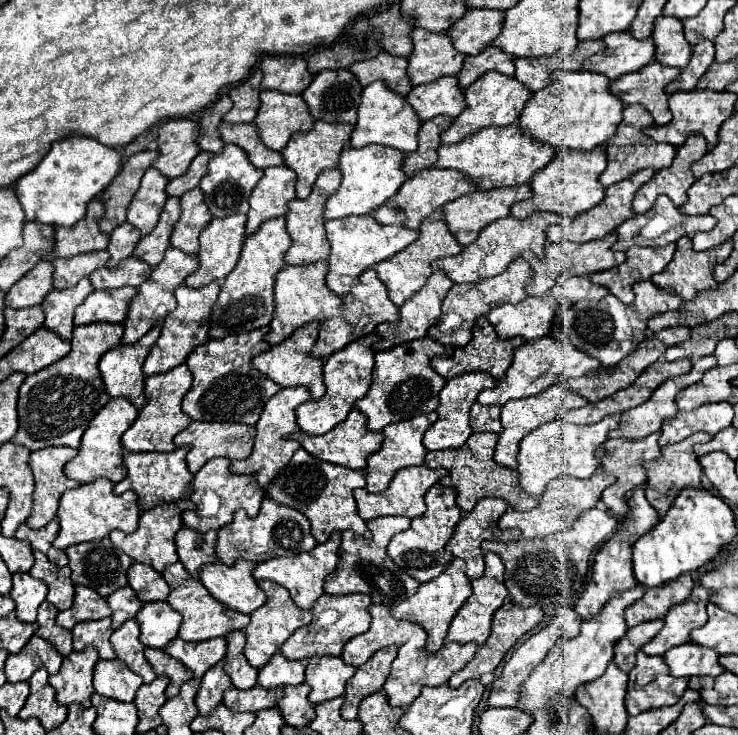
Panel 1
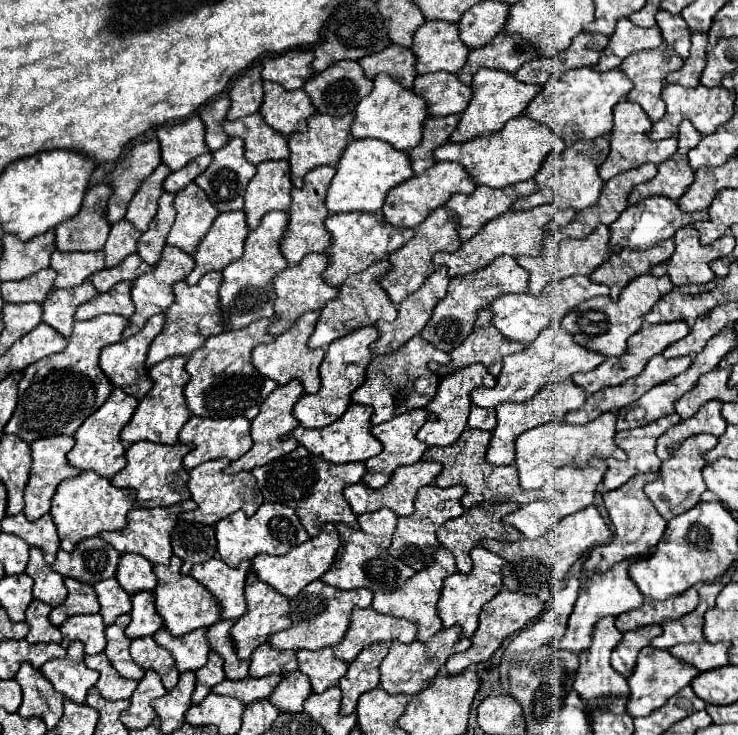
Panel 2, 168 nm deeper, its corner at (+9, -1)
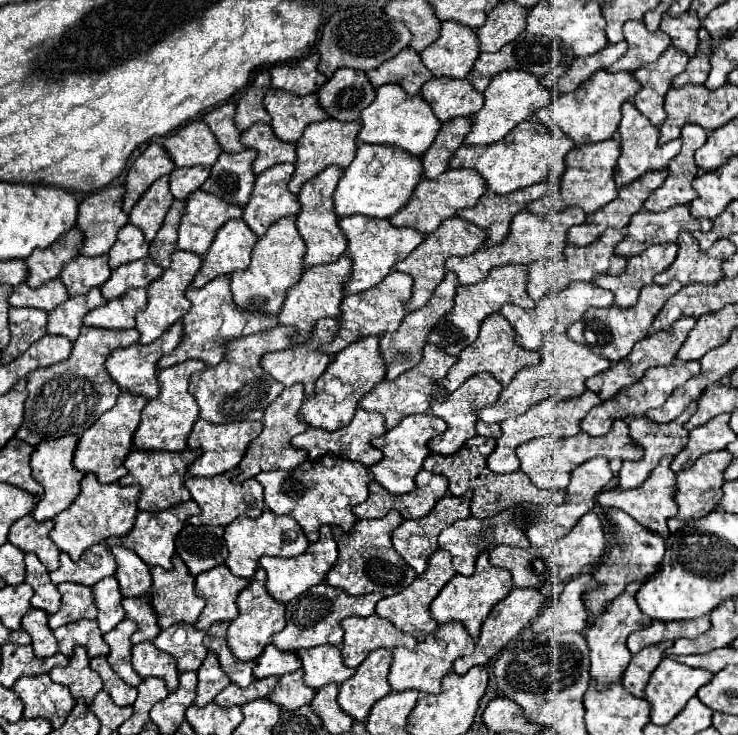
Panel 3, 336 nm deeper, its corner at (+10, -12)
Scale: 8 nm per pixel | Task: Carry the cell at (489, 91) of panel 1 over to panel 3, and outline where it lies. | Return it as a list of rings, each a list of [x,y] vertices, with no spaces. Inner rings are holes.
[[[508,70],[494,76],[484,90],[484,106],[478,114],[472,118],[472,128],[468,136],[464,138],[464,146],[490,146],[494,142],[500,142],[510,130],[514,130],[520,122],[528,120],[530,114],[534,114],[538,108],[546,106],[550,102],[550,90],[542,88],[538,84],[538,76],[526,74],[522,70]]]

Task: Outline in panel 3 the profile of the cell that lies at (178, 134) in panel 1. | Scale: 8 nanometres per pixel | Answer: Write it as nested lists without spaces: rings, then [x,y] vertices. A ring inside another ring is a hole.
[[[194,120],[168,136],[164,140],[164,148],[176,168],[212,166],[222,152],[204,120]]]

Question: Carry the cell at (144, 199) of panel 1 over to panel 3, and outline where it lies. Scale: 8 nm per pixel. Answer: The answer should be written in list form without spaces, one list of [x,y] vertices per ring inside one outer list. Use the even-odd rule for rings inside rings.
[[[162,176],[144,192],[144,196],[132,208],[130,222],[142,230],[148,242],[154,240],[172,202],[174,198],[170,196],[168,190],[168,176]]]

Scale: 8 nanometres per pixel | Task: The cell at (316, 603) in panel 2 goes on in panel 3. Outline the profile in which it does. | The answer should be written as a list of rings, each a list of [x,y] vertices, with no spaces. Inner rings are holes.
[[[318,584],[310,588],[306,594],[294,598],[286,604],[286,628],[272,636],[272,644],[278,650],[286,652],[298,652],[304,648],[314,648],[318,644],[332,644],[340,646],[342,642],[342,628],[340,622],[348,616],[372,616],[376,602],[382,598],[382,594],[362,594],[362,596],[348,596],[346,592],[338,588],[330,588],[326,584]]]

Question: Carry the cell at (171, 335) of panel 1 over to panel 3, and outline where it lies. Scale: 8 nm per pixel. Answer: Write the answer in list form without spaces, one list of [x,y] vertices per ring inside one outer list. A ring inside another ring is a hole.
[[[220,276],[214,278],[212,282],[208,282],[204,288],[188,288],[186,290],[186,298],[192,302],[190,310],[186,312],[186,316],[182,318],[184,324],[184,336],[180,340],[180,344],[170,352],[164,354],[158,360],[158,370],[164,370],[168,366],[174,366],[178,362],[186,362],[186,360],[202,360],[208,366],[218,364],[224,358],[222,352],[222,344],[226,340],[234,340],[234,338],[242,338],[242,336],[250,336],[262,330],[268,330],[272,326],[278,324],[276,316],[266,316],[266,314],[258,314],[258,312],[246,312],[240,310],[230,294],[230,278],[228,276]]]

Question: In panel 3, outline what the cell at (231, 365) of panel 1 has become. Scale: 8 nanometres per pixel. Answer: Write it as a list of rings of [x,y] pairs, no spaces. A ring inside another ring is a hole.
[[[274,326],[270,330],[236,338],[224,344],[224,360],[216,366],[208,366],[202,372],[194,372],[190,378],[190,394],[194,396],[200,418],[210,424],[228,424],[242,420],[262,420],[262,414],[268,404],[272,404],[284,390],[260,368],[260,358],[268,352],[278,352],[290,348],[290,336],[296,330],[292,326]]]

